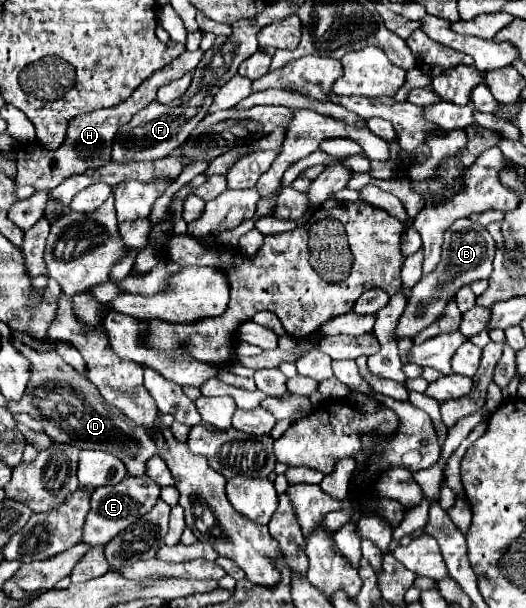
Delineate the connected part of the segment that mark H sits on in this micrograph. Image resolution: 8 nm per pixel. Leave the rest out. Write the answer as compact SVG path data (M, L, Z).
M184 51L178 59L174 59L168 67L156 71L156 75L150 75L130 97L128 101L104 109L104 111L92 111L88 115L78 115L76 119L72 119L72 123L68 123L68 135L64 139L64 143L56 149L56 151L48 151L48 149L40 149L40 145L32 143L26 147L20 147L16 151L16 159L18 159L18 177L16 183L20 185L34 185L38 191L40 189L48 189L52 191L58 183L62 183L64 179L68 179L74 173L84 173L90 169L100 169L102 165L112 161L112 143L114 143L114 135L118 133L118 129L128 123L132 119L134 113L138 113L142 107L150 105L156 99L156 91L174 81L180 79L184 73L196 69L196 65L200 63L202 51Z

